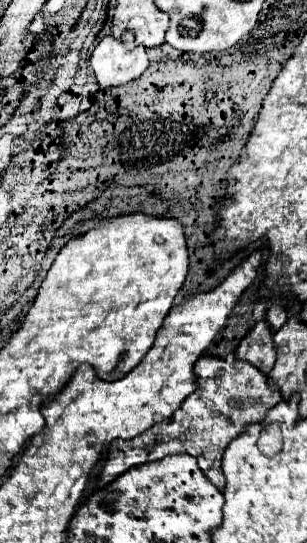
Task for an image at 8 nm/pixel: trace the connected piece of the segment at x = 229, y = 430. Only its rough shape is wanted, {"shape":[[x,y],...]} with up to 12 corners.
{"shape":[[198,358],[198,390],[154,444],[110,444],[104,488],[138,464],[186,452],[220,492],[230,440],[282,396],[244,360]]}

